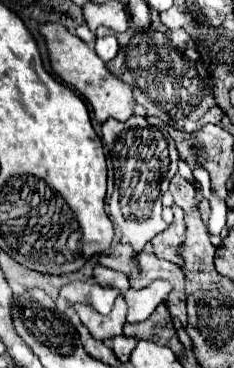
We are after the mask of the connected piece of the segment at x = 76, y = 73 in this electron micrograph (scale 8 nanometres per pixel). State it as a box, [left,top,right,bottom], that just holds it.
[40,23,134,123]

